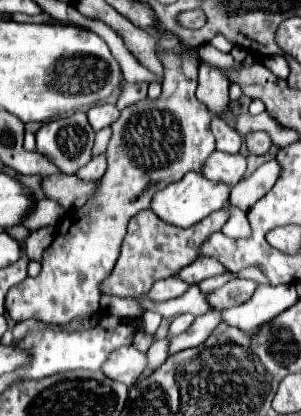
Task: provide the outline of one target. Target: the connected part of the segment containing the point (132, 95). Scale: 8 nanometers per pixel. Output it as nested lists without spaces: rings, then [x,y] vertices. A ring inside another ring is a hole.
[[[123,79],[121,83],[121,93],[117,99],[117,107],[125,109],[129,105],[133,105],[135,101],[141,101],[147,97],[147,83],[129,83]]]

